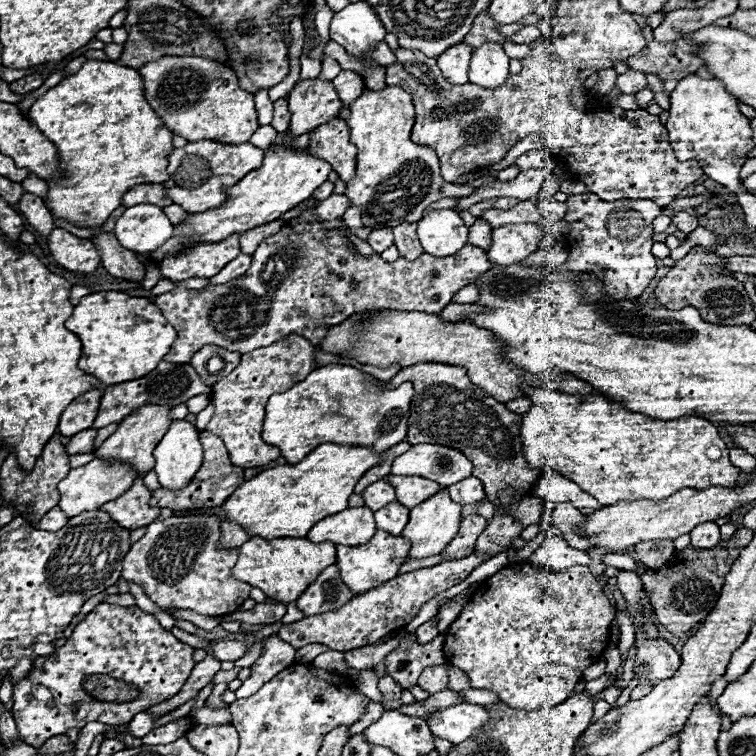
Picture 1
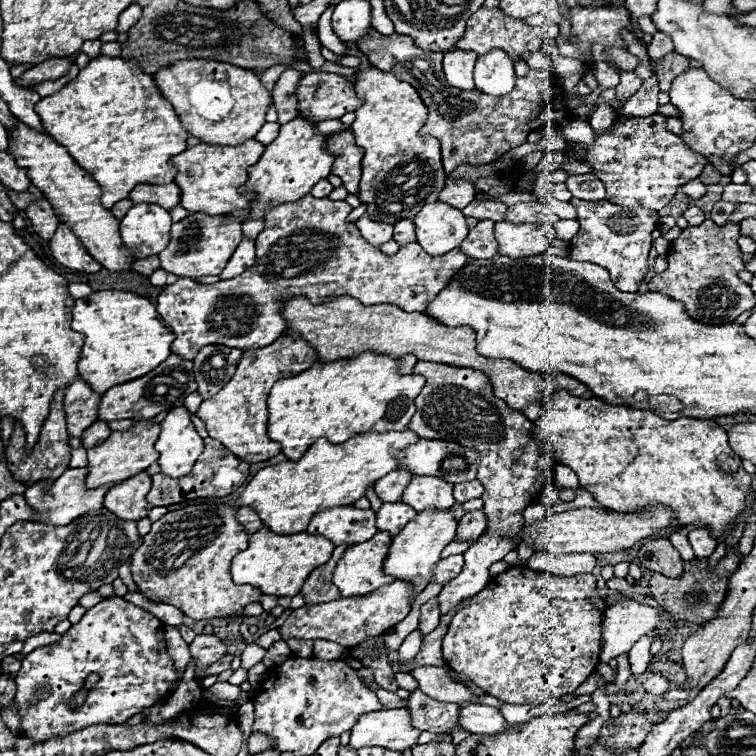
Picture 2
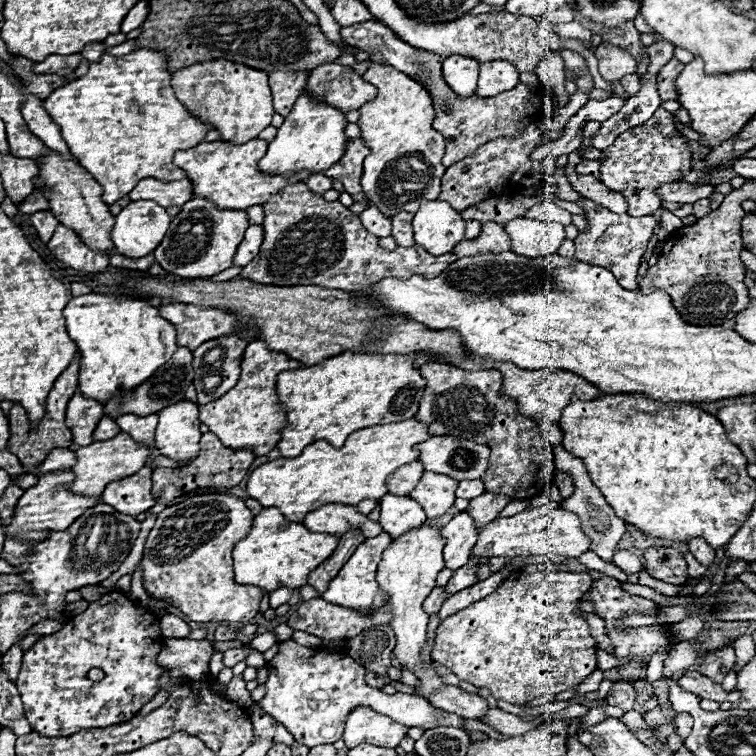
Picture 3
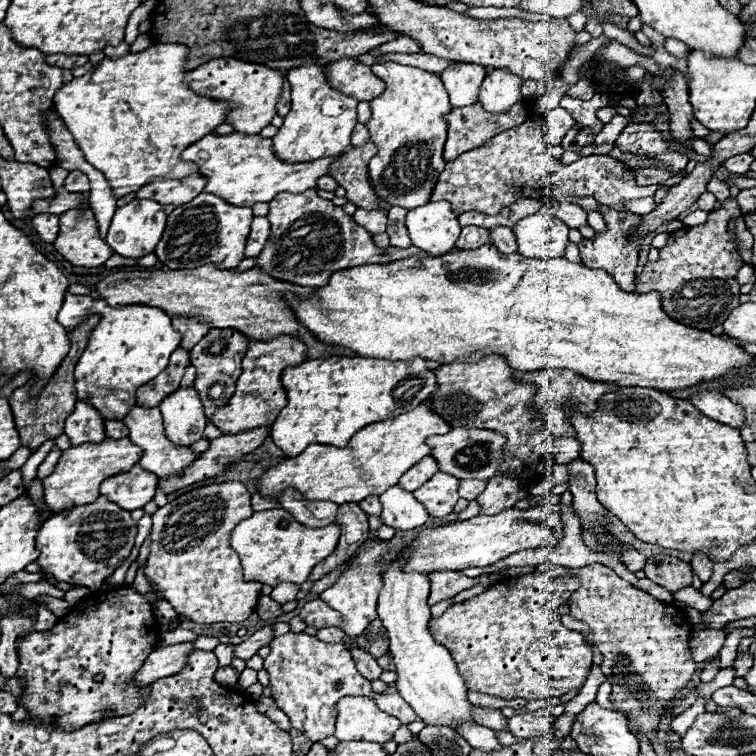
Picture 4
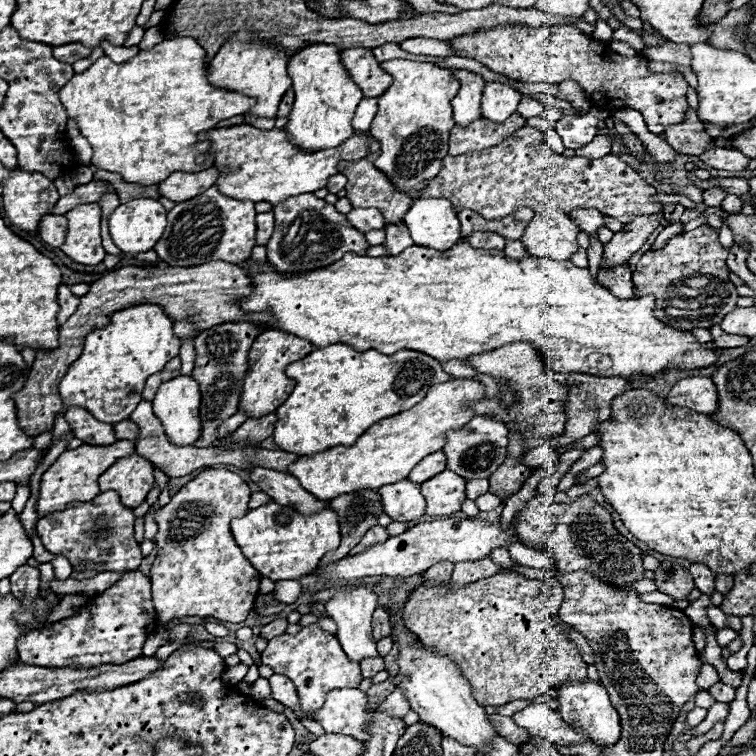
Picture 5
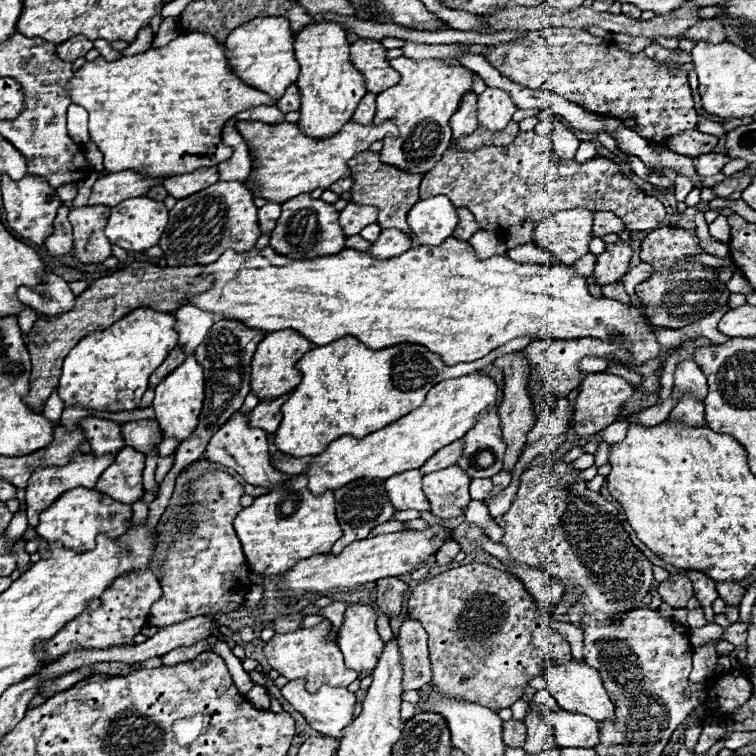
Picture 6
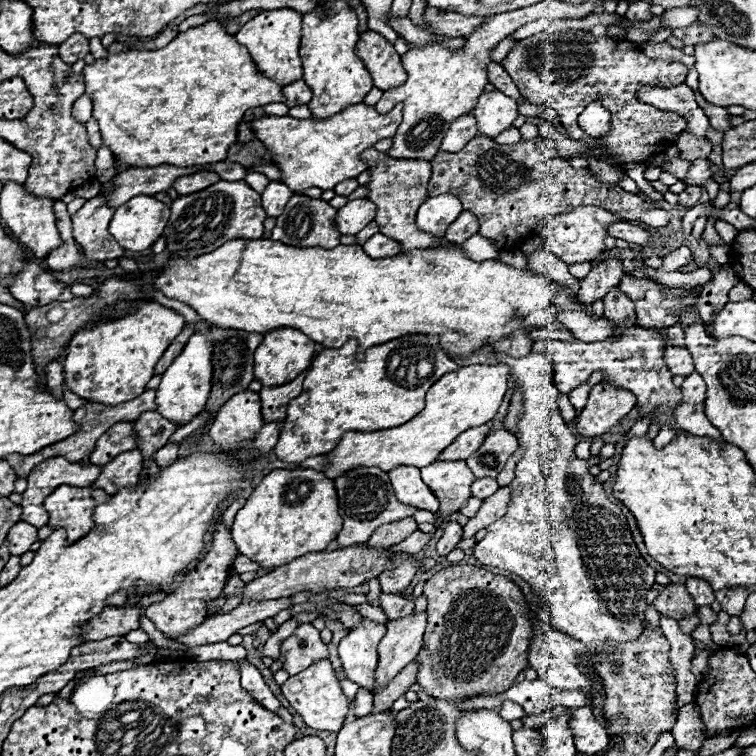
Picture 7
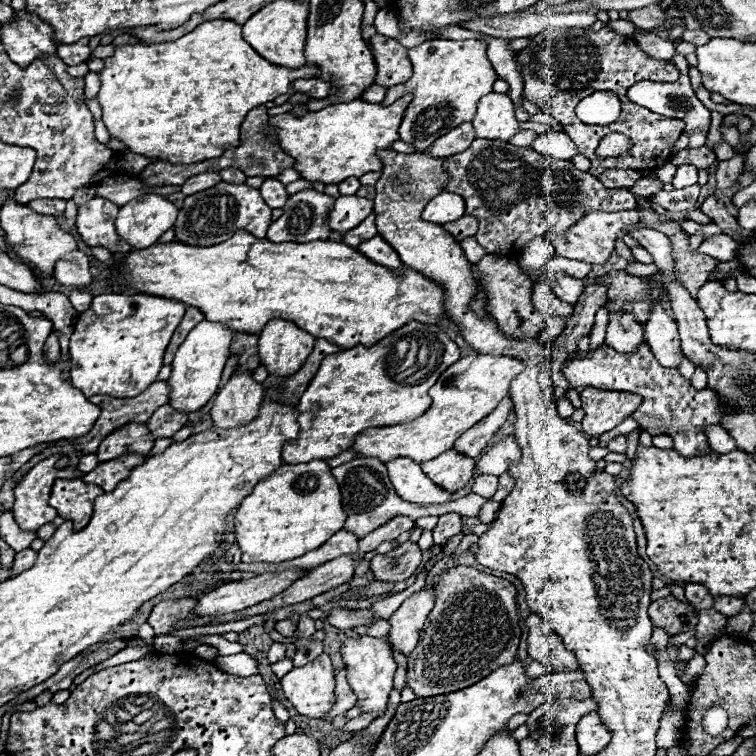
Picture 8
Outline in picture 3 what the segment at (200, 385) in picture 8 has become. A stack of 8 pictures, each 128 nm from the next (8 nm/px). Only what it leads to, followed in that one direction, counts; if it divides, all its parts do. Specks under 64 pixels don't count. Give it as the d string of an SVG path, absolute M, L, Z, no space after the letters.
M182 400L158 412L160 422L156 428L156 448L162 456L186 462L200 454L200 420L198 404Z

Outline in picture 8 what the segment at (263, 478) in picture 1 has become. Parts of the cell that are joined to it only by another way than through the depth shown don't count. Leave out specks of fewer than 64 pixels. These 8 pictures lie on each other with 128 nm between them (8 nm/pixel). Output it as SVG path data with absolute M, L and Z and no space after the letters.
M464 356L448 370L444 370L440 380L430 388L428 394L432 396L432 404L424 416L402 426L396 424L384 428L368 428L356 436L352 450L360 458L378 458L384 464L394 458L412 458L418 464L424 464L424 460L432 460L432 456L440 456L440 452L452 448L462 432L488 416L496 408L496 404L508 394L512 378L522 370L524 362L510 356Z

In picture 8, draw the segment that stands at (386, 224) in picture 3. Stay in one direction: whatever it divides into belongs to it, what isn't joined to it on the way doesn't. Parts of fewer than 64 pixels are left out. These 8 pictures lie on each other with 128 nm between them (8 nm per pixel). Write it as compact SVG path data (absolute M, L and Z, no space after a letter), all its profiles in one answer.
M340 196L328 216L328 224L336 232L354 230L372 212L372 200L358 196Z

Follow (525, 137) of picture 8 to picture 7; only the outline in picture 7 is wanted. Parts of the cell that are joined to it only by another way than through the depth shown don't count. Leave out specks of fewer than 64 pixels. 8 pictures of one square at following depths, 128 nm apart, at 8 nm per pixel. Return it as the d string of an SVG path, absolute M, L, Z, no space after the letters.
M508 128L508 132L500 132L500 136L494 136L492 140L494 142L498 142L498 144L516 144L516 142L520 142L520 132L518 132L518 128Z

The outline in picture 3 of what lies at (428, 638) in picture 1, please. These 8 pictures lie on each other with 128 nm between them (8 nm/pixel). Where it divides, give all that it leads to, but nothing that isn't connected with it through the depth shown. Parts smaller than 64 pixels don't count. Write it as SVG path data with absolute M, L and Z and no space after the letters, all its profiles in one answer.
M434 588L434 590L430 592L430 596L424 600L424 610L428 612L428 616L438 614L438 612L440 612L440 606L444 604L444 600L446 600L444 588Z

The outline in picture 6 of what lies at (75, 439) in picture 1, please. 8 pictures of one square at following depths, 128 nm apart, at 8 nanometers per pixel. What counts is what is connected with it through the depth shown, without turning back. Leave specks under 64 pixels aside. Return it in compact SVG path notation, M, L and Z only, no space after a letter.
M138 420L138 422L126 422L122 424L122 438L126 446L132 446L138 452L148 454L156 440L162 436L156 422L150 420Z

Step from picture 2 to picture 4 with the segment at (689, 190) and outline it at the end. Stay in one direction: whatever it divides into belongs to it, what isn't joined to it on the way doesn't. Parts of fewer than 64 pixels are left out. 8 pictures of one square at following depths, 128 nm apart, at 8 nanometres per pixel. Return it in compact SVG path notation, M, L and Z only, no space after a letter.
M530 118L524 124L494 136L484 146L468 150L460 158L448 162L434 186L430 200L450 202L456 214L470 210L498 214L518 198L546 196L546 202L574 202L576 198L592 196L600 204L624 212L620 204L622 200L654 196L660 188L664 186L638 186L634 176L624 170L620 160L610 156L586 156L569 165L561 164L560 160L552 160L546 154L542 120Z

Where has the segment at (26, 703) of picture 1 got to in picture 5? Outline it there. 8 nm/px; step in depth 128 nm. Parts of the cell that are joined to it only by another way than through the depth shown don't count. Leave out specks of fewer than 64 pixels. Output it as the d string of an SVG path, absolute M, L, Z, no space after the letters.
M134 570L126 572L122 580L118 580L112 588L104 590L102 594L94 596L94 600L72 614L70 618L64 618L52 628L44 628L44 632L26 632L16 642L16 650L20 652L20 662L26 666L42 666L42 668L96 668L96 664L126 664L126 660L134 660L142 656L142 648L146 638L156 628L156 614L152 608L152 590L150 580Z

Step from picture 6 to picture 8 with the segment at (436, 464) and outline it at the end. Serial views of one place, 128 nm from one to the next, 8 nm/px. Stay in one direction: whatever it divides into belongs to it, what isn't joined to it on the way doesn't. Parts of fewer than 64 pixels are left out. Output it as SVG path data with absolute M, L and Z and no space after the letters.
M506 396L492 414L488 414L484 420L474 424L468 432L464 432L456 440L456 444L454 444L456 452L464 452L464 456L472 456L472 458L480 456L480 452L486 448L486 444L490 442L494 432L506 422L510 408L512 408L512 400L510 400L510 396Z

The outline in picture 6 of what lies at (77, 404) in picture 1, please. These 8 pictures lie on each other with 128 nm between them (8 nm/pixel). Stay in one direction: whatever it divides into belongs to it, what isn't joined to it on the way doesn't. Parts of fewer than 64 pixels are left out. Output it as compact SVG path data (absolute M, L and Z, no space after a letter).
M82 418L80 428L84 428L84 436L92 446L92 452L96 456L100 454L116 454L118 450L124 448L124 440L120 434L120 424L104 418Z

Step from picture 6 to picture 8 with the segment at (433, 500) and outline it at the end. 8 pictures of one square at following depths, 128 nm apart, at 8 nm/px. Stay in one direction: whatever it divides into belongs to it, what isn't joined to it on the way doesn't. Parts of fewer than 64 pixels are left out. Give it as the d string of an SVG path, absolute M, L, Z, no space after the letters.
M446 450L444 454L436 456L434 460L424 462L422 472L434 484L440 484L440 488L444 488L446 492L458 492L472 480L474 460L468 456L462 456L454 450Z

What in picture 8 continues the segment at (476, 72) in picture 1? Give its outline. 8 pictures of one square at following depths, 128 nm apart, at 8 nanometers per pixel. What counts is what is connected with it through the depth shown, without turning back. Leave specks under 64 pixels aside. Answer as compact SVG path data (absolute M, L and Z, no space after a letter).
M490 92L480 98L478 112L472 120L476 138L508 142L520 128L514 116L514 104L508 94Z

